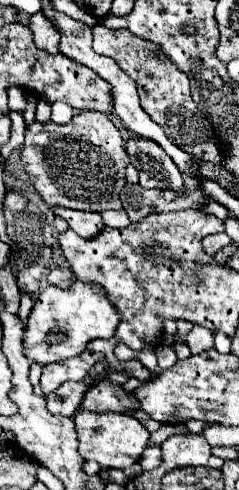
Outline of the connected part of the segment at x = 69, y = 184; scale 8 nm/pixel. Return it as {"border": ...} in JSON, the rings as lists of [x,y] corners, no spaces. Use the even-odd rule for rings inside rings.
{"border":[[[82,112],[76,114],[68,124],[58,126],[54,122],[40,124],[34,122],[26,128],[26,142],[22,146],[22,166],[30,176],[34,188],[42,194],[48,206],[60,204],[72,210],[90,210],[90,212],[104,212],[104,210],[122,210],[120,190],[126,186],[126,166],[130,158],[124,150],[124,140],[112,120],[102,112]]]}

